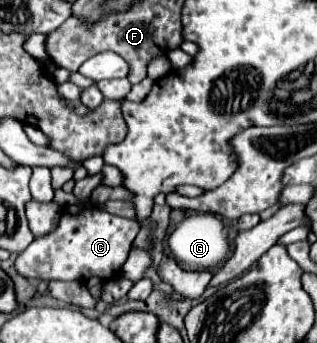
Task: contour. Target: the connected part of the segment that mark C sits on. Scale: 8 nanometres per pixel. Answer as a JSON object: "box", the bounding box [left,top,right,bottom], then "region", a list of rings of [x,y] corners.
{"box":[16,203,140,281],"region":[[[90,203],[66,205],[58,227],[42,239],[34,239],[26,251],[16,259],[16,271],[28,279],[60,279],[60,281],[86,281],[88,277],[100,277],[102,281],[114,279],[130,251],[134,237],[138,235],[140,225],[136,221],[112,215]]]}

